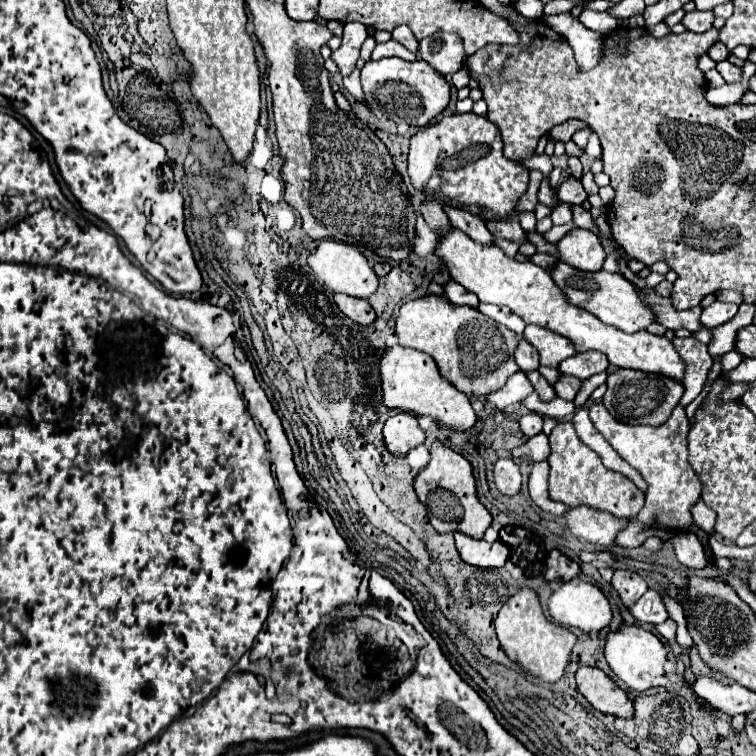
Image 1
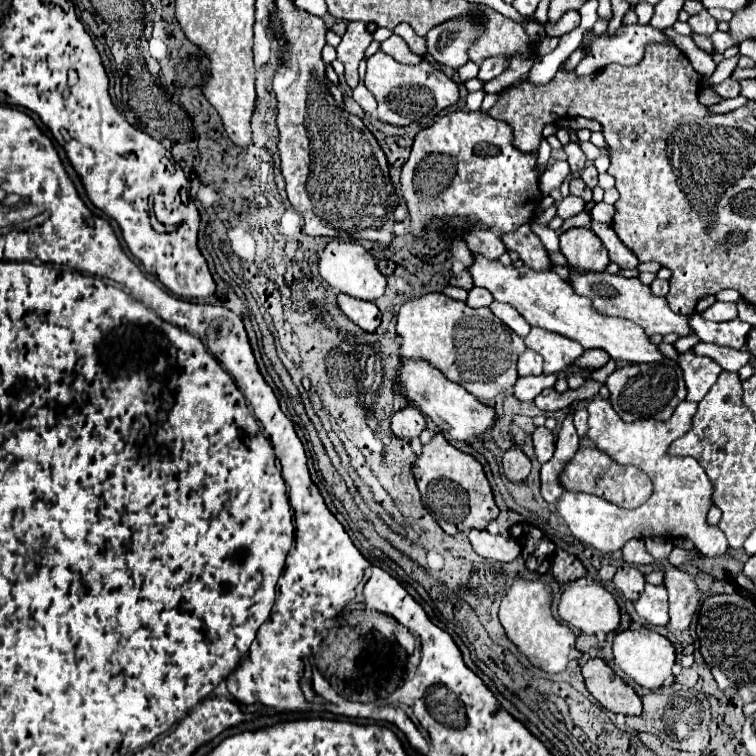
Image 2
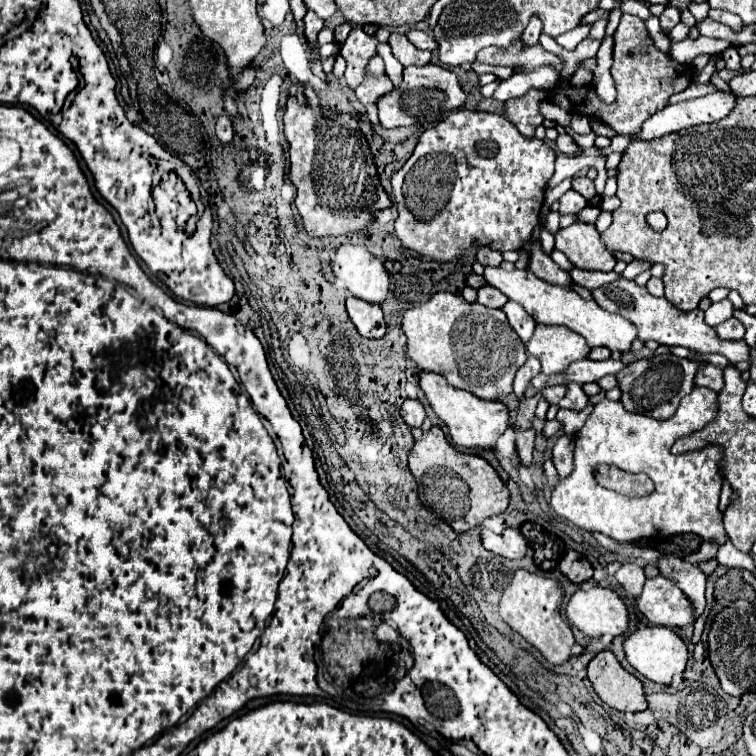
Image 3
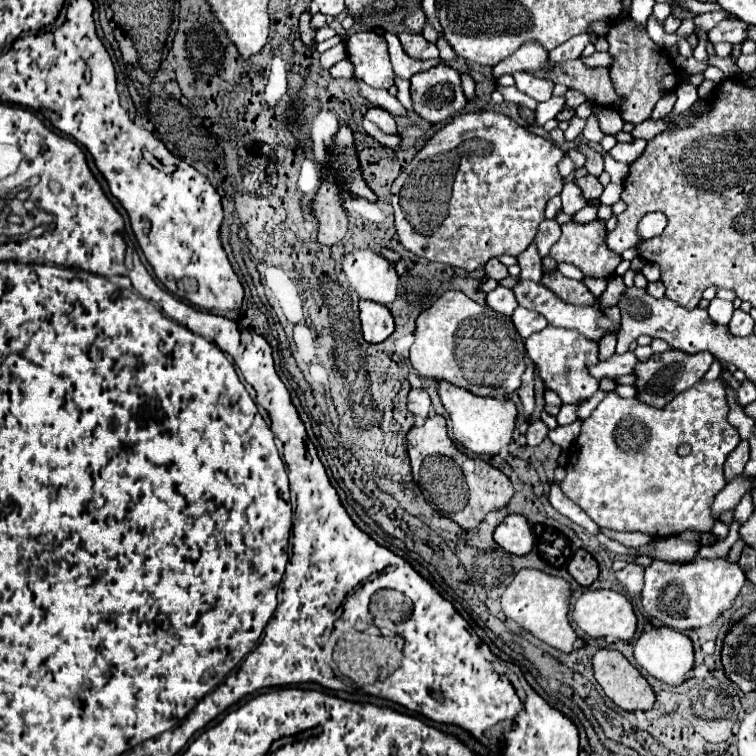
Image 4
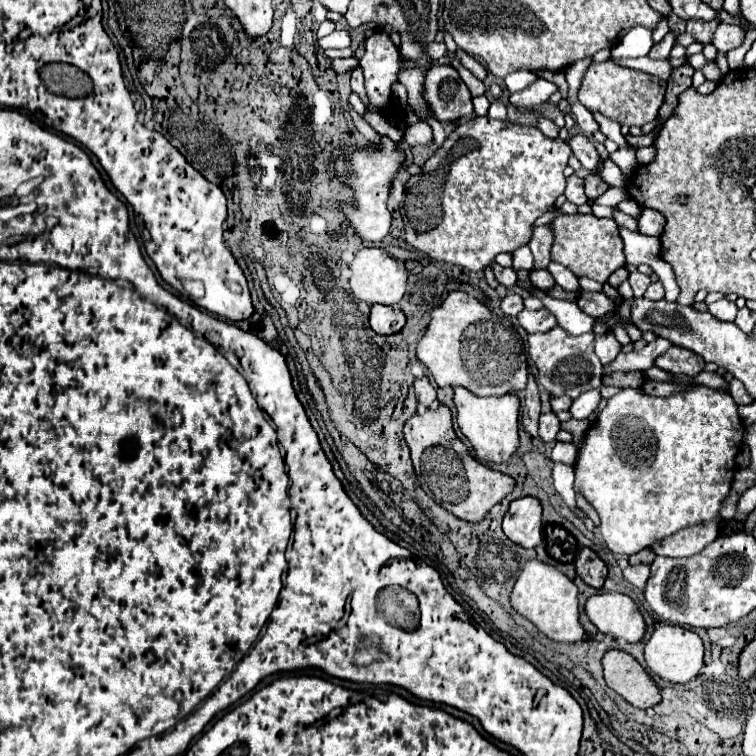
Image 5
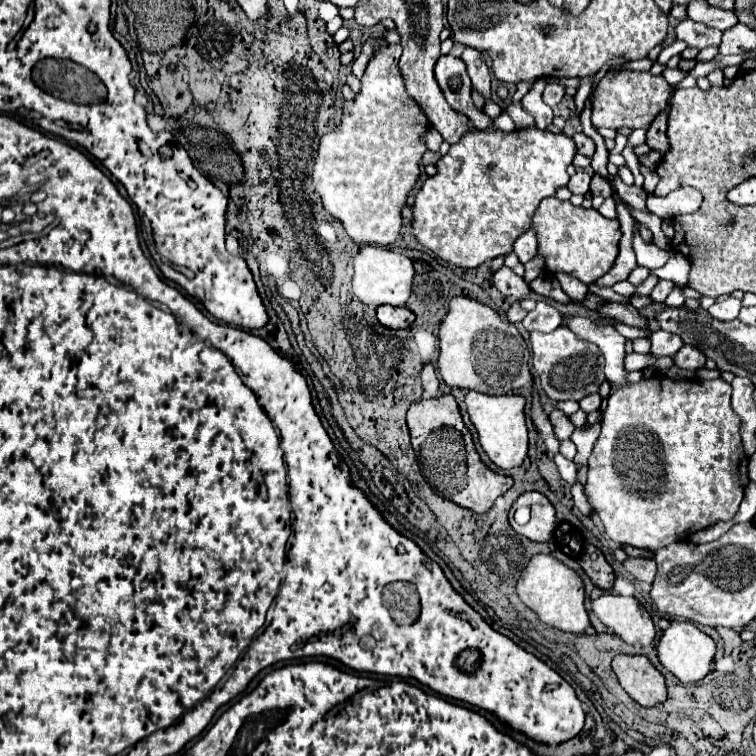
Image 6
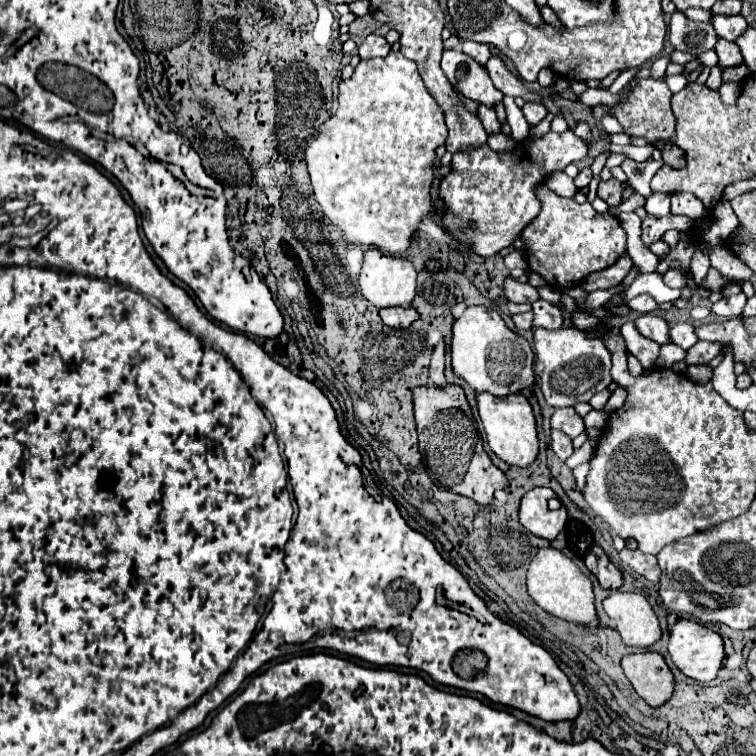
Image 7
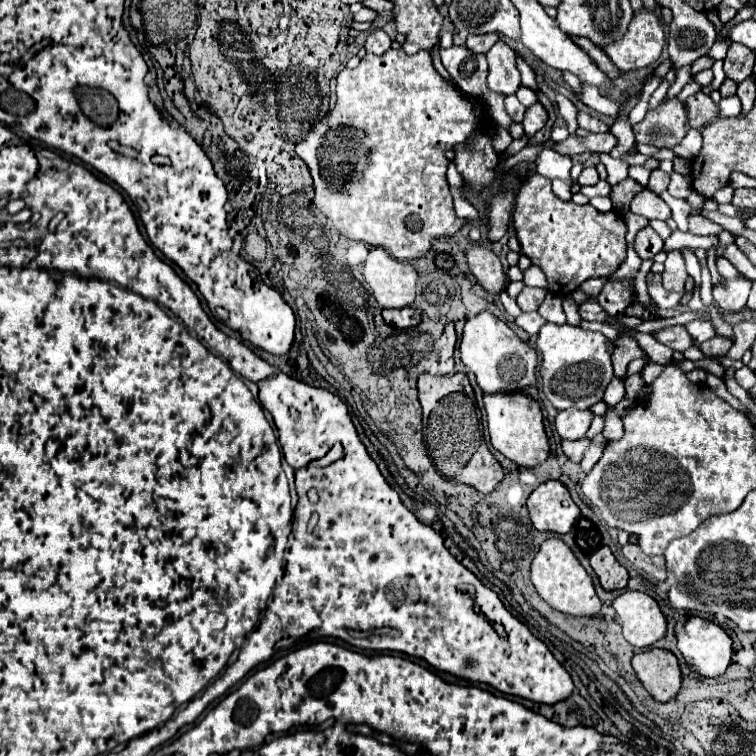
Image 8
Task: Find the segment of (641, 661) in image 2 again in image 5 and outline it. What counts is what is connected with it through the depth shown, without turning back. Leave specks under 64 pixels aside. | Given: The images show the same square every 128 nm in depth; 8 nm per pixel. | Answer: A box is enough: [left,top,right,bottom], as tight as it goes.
[644,624,704,684]

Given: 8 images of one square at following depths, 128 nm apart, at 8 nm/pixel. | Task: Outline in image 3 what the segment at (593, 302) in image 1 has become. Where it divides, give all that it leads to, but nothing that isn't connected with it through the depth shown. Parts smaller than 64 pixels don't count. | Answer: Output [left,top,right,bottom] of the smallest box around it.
[592,276,750,362]

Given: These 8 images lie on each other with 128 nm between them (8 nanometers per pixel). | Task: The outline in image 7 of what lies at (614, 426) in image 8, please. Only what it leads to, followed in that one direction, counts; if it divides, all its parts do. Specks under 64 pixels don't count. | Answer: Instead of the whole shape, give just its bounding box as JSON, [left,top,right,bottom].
[582,410,608,430]

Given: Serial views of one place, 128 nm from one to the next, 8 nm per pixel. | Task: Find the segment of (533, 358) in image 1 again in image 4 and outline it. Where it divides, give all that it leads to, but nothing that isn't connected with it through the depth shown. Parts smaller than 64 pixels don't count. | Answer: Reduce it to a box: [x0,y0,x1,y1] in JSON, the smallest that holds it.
[518,364,534,418]

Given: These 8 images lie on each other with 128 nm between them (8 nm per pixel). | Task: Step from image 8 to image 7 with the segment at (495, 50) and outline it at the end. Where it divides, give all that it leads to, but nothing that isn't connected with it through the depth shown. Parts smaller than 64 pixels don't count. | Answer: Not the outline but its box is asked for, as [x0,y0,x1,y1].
[486,56,542,102]

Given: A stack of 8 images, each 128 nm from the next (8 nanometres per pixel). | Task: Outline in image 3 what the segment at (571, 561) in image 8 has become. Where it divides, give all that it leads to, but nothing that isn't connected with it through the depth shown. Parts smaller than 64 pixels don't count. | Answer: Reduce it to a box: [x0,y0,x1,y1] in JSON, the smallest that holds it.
[500,570,574,666]

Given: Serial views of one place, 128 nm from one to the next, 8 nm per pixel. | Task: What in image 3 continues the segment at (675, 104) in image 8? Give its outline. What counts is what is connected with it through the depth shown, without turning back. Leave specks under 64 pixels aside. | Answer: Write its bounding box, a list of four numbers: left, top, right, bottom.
[476,40,562,72]

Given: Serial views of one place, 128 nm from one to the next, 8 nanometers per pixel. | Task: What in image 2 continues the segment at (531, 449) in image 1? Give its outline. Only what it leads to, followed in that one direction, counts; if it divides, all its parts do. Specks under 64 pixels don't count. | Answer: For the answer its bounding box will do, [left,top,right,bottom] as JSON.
[532,426,556,462]

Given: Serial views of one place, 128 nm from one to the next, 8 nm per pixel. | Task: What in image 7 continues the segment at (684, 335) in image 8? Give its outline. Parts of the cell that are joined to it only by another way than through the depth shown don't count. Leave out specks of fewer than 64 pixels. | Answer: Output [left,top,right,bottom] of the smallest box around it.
[634,314,668,344]

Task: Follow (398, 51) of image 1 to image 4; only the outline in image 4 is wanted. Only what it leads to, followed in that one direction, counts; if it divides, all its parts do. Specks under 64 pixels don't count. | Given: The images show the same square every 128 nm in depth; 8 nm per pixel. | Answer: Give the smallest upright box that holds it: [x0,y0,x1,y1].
[398,32,438,60]

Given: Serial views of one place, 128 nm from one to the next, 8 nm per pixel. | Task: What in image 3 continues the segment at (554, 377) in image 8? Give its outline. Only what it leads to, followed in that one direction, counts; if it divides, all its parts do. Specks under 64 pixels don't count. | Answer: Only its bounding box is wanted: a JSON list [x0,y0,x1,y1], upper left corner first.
[526,326,590,410]

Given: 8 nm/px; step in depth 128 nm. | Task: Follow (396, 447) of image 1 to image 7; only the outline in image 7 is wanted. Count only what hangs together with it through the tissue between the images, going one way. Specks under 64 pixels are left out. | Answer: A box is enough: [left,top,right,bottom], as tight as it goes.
[428,342,446,386]

